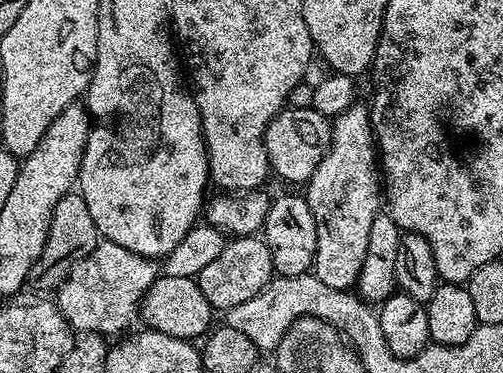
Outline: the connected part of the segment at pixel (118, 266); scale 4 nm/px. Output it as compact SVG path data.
M105 239L99 240L87 257L81 258L74 266L74 272L57 290L56 304L66 324L79 334L96 332L103 335L118 333L140 317L140 306L146 293L160 276L155 262L141 257Z

